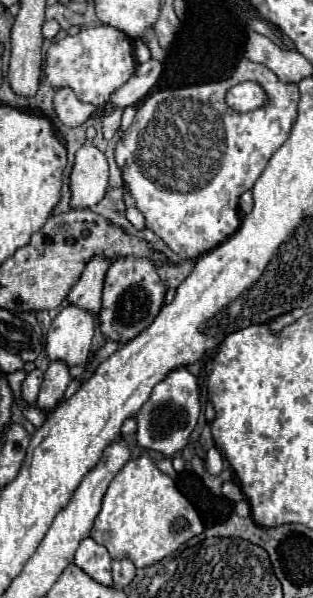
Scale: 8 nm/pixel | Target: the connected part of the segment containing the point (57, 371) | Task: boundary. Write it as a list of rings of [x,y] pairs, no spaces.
[[[61,361],[49,363],[49,369],[41,383],[41,391],[37,395],[37,407],[41,411],[53,411],[57,407],[59,399],[63,397],[69,381],[71,381],[71,375],[69,375],[69,367],[65,363],[61,363]]]

